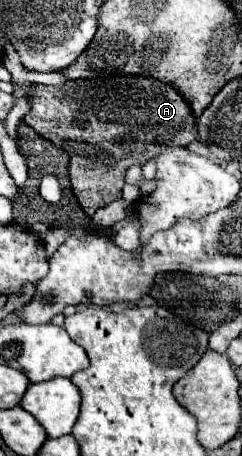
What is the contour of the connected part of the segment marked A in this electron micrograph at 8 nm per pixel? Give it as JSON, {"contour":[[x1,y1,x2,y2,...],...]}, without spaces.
{"contour":[[113,76,93,80,67,80,63,86,35,84,31,98,31,112,25,122,43,138,69,154,69,178,75,198,87,216,93,216,99,208,121,198,125,184,125,172,133,164,145,164,147,160,165,152,171,146,189,146,197,140,195,114,189,102,163,80,151,76]]}

